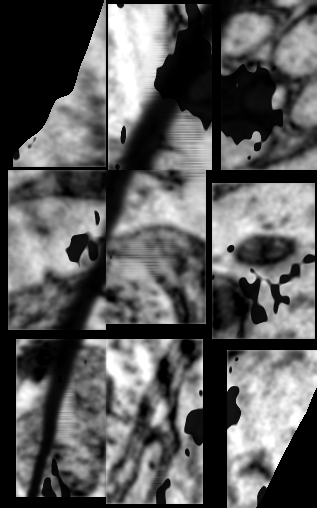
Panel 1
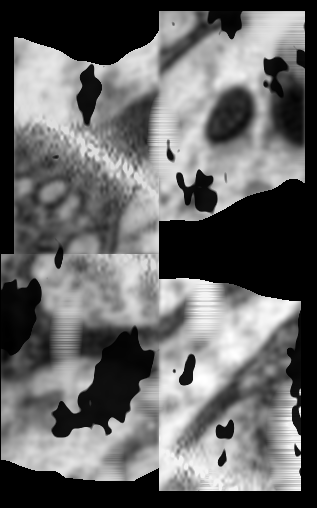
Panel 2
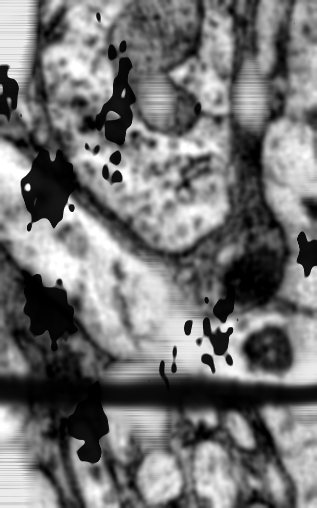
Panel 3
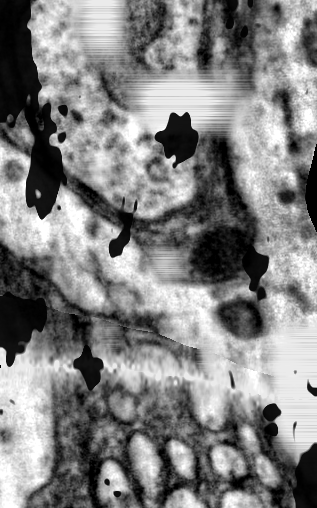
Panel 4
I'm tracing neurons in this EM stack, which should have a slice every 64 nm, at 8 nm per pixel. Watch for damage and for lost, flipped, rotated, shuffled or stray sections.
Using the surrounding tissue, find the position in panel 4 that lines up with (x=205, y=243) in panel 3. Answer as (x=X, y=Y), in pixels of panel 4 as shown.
(x=176, y=217)

